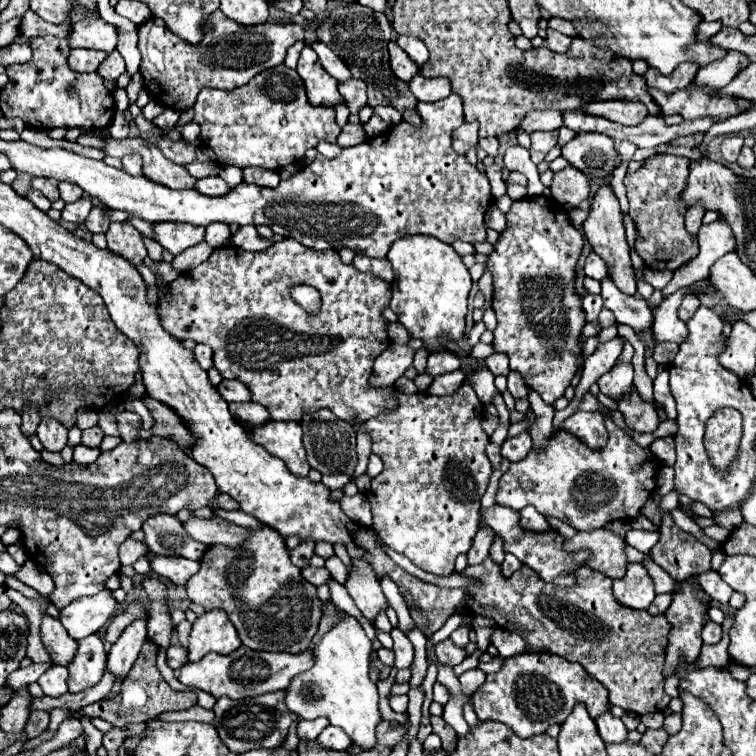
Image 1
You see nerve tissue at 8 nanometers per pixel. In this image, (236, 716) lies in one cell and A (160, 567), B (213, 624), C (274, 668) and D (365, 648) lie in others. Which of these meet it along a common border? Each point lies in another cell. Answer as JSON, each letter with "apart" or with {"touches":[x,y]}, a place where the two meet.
{"A":"apart","B":"apart","C":{"touches":[249,696]},"D":{"touches":[287,706]}}

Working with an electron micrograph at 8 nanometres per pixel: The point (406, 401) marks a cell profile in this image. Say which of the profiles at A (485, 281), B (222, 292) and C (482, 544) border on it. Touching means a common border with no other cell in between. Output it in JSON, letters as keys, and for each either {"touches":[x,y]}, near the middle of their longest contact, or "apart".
{"A":"apart","B":{"touches":[383,412]},"C":{"touches":[472,541]}}

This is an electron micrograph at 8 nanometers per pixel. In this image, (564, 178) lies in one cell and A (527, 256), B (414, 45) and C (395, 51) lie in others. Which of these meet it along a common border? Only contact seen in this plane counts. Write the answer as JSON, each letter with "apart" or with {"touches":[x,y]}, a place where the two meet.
{"A":{"touches":[556,200]},"B":"apart","C":"apart"}

